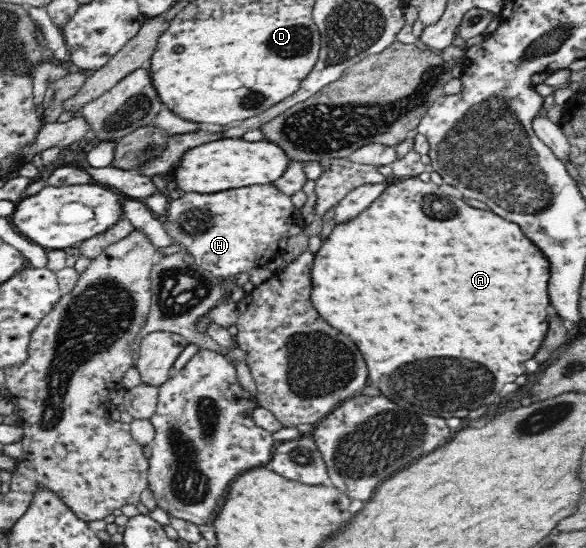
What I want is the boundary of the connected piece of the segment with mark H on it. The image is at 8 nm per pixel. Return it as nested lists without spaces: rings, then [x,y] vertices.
[[[272,184],[248,185],[212,195],[185,193],[178,199],[170,199],[160,223],[172,240],[170,245],[180,247],[178,252],[188,254],[202,269],[221,279],[244,273],[254,267],[264,267],[270,259],[282,256],[288,239],[298,235],[305,226],[301,221],[299,208],[294,205],[291,196],[282,193]]]

